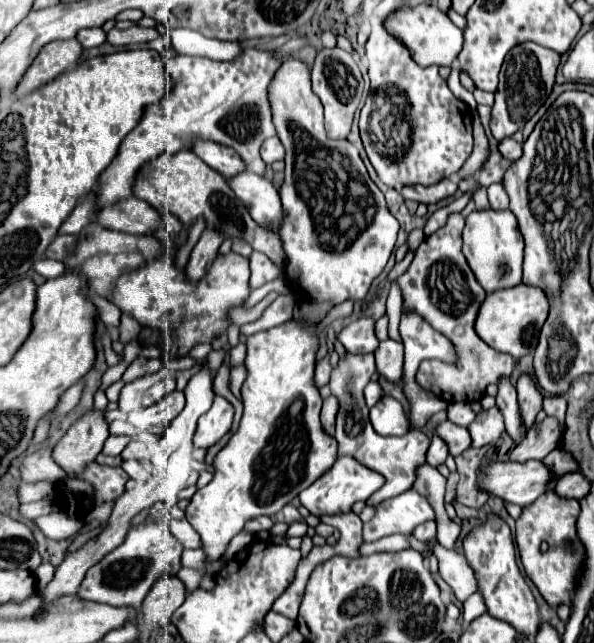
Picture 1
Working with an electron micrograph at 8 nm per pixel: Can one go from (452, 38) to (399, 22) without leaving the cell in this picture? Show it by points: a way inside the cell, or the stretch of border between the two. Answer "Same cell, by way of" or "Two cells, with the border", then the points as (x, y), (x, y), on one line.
Same cell, by way of (425, 33)

